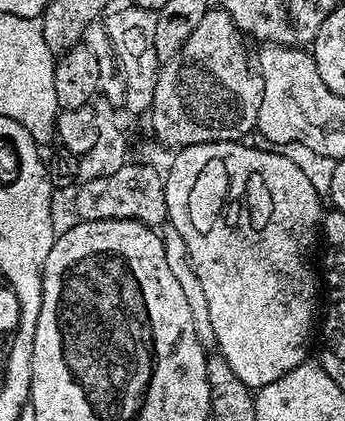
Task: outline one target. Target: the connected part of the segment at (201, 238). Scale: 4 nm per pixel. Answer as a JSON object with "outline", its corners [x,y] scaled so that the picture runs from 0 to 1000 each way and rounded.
{"outline":[[[626,333],[597,342],[539,342],[510,363],[513,371],[490,390],[490,409],[475,411],[478,468],[484,470],[487,530],[519,546],[530,575],[542,575],[542,603],[554,603],[554,632],[565,632],[565,651],[577,651],[577,670],[588,679],[588,701],[600,705],[600,736],[612,736],[612,784],[623,784],[629,805],[623,827],[638,846],[670,860],[670,879],[704,898],[716,919],[736,926],[774,917],[820,888],[855,879],[855,869],[887,862],[896,836],[896,805],[910,805],[913,770],[907,758],[922,758],[925,722],[919,732],[919,675],[925,684],[925,646],[907,639],[907,587],[925,580],[925,544],[936,532],[933,458],[901,442],[899,428],[878,416],[878,404],[820,375],[812,356],[768,352],[730,352],[722,337],[684,333]]]}

